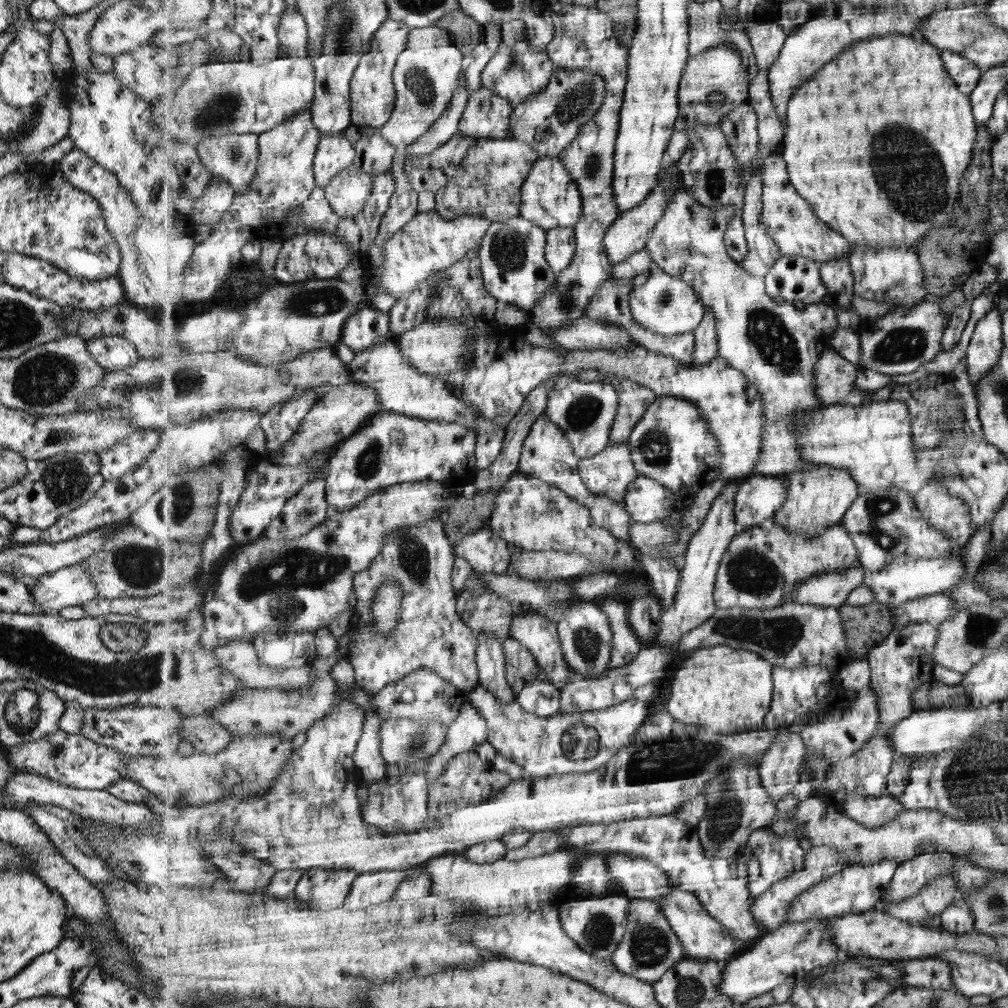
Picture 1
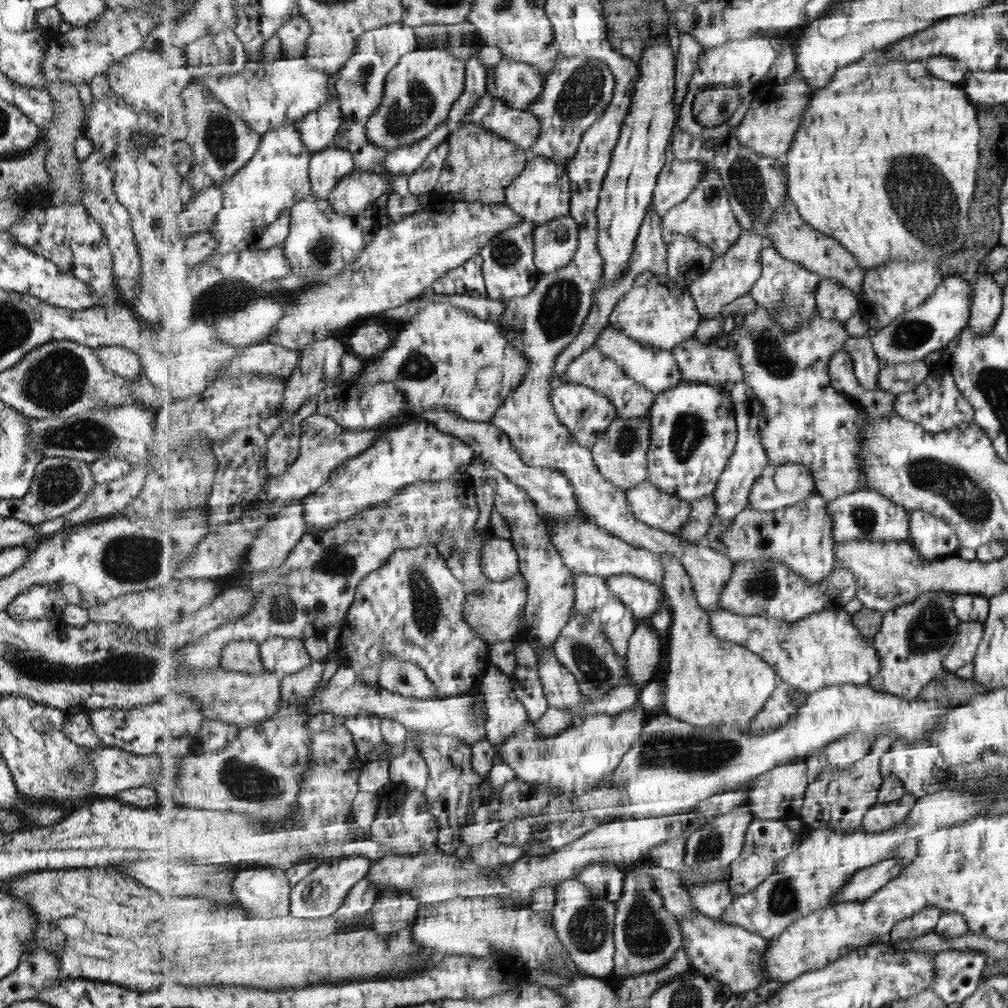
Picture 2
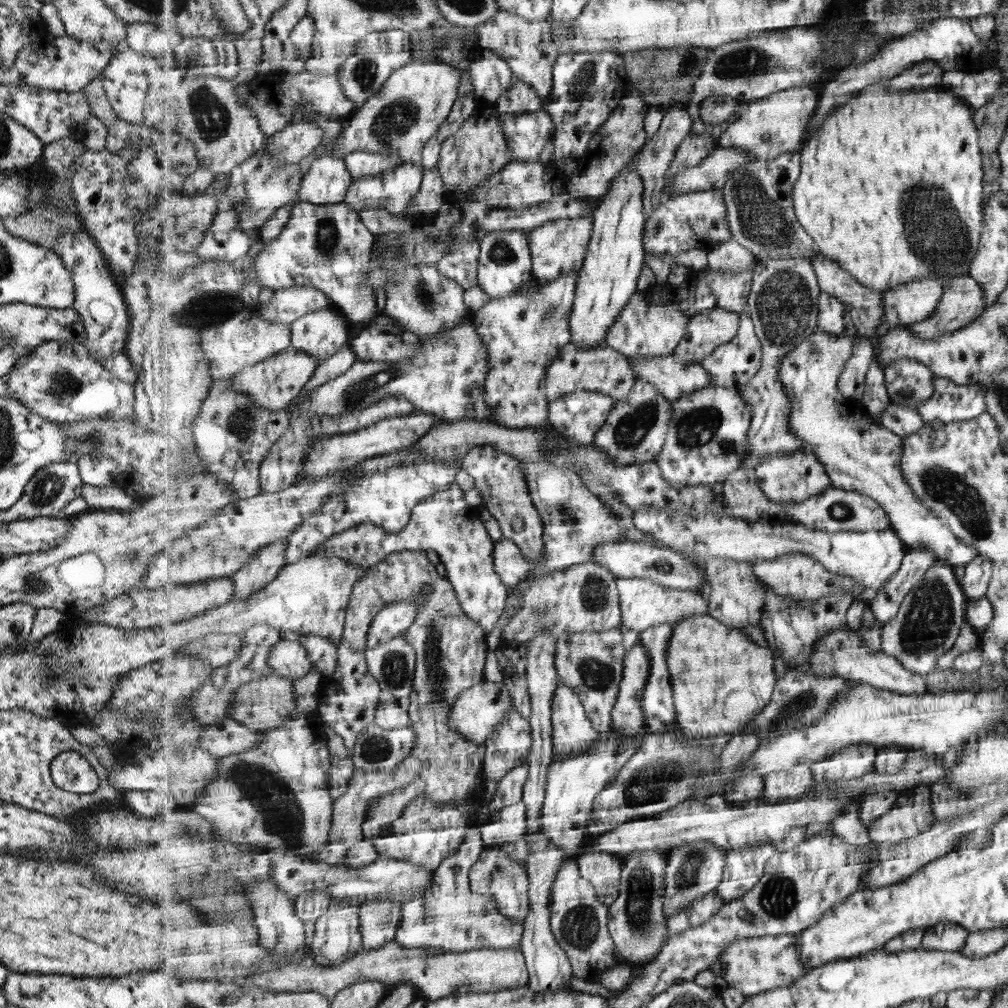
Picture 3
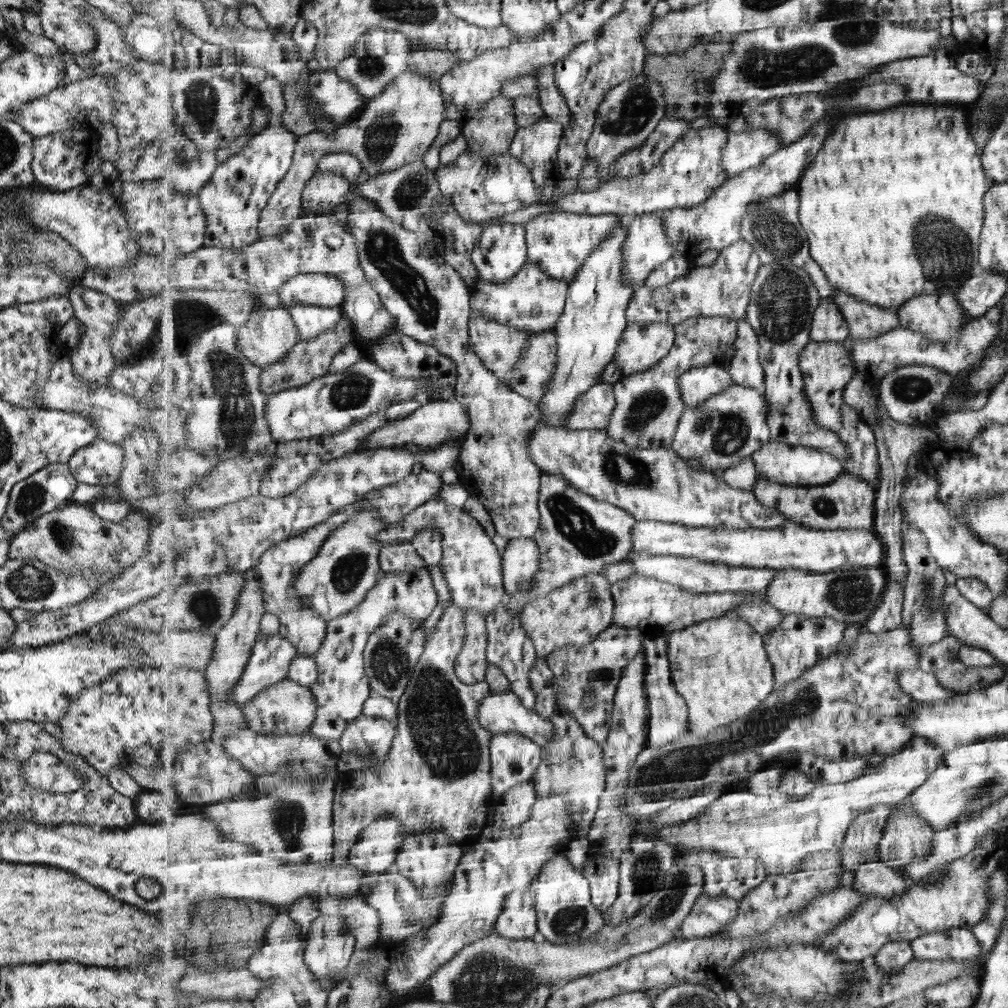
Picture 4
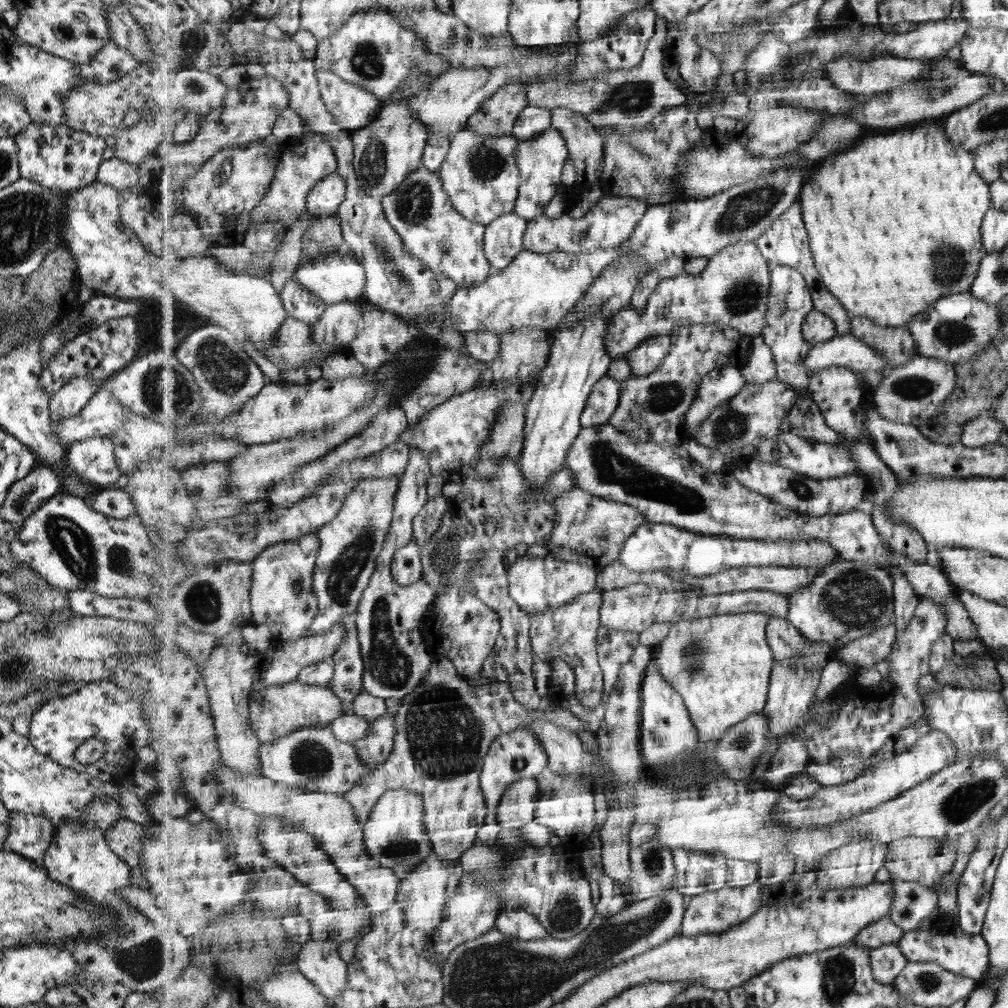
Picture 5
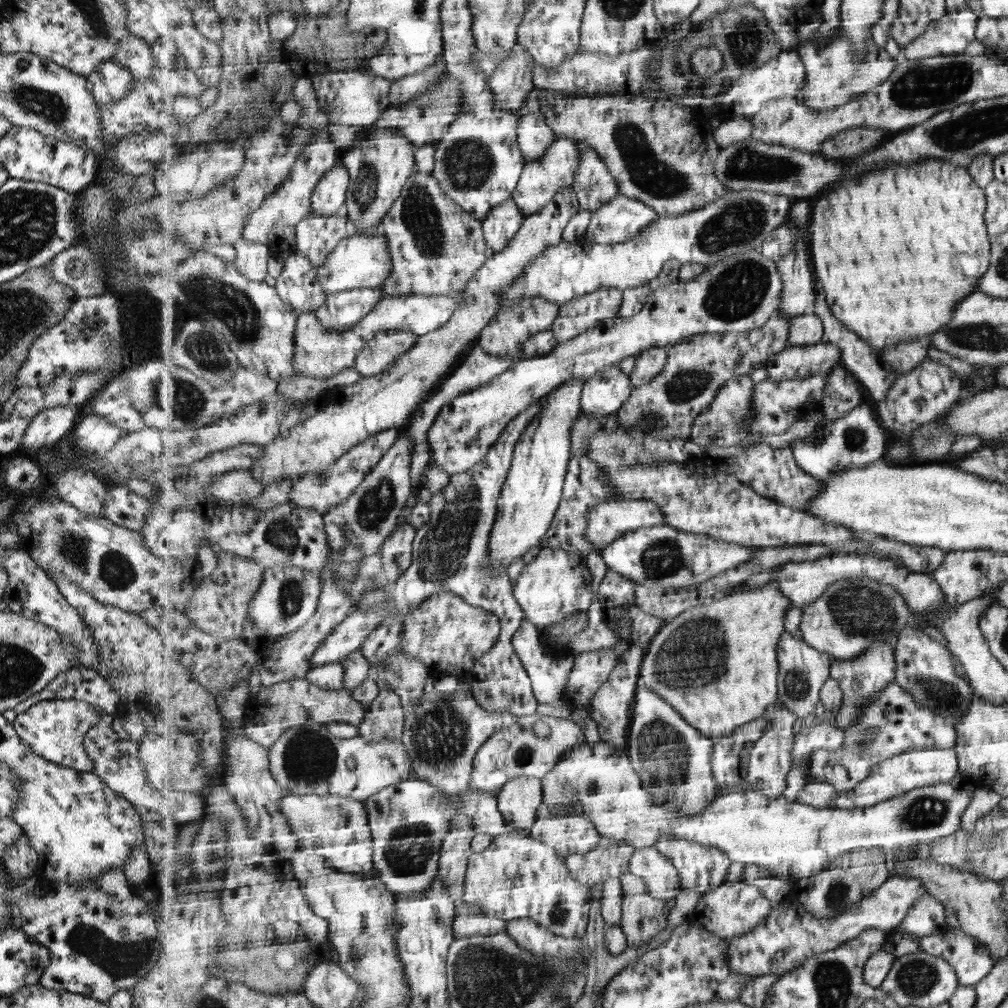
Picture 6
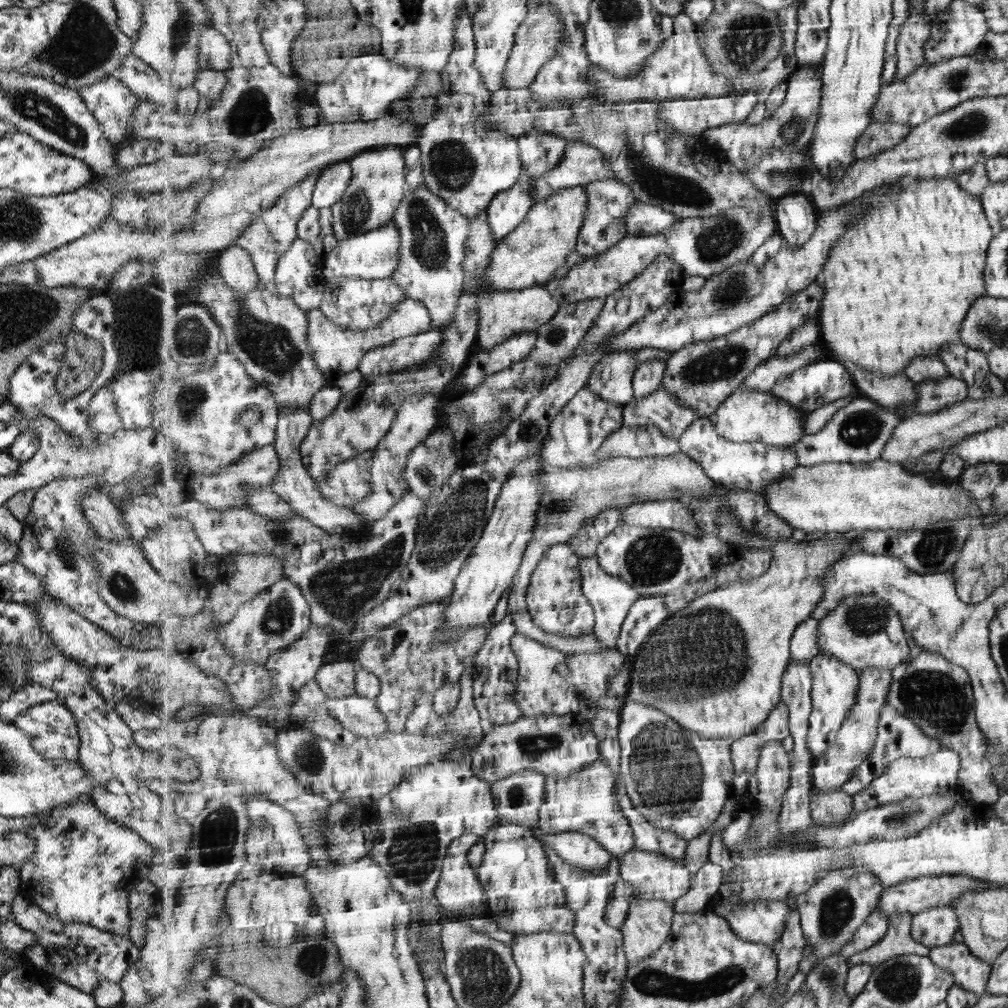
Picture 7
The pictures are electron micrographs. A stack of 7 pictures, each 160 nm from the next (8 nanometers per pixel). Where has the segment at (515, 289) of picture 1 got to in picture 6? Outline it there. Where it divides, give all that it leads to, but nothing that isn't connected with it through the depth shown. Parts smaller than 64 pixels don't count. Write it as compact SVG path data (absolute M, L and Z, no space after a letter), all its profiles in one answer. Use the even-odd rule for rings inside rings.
M511 198L495 206L489 216L482 220L484 237L490 253L501 253L522 228L525 215Z

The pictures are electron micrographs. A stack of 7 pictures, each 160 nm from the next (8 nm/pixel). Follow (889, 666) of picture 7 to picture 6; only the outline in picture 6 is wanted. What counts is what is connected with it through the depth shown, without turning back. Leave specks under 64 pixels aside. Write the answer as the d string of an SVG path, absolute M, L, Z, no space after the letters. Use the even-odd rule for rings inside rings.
M868 574L843 578L841 581L832 584L821 598L803 610L801 636L809 646L819 652L829 653L834 659L859 658L877 642L890 641L896 647L900 632L916 617L911 612L911 608L906 605L903 595L899 594L894 586L877 582L869 578Z

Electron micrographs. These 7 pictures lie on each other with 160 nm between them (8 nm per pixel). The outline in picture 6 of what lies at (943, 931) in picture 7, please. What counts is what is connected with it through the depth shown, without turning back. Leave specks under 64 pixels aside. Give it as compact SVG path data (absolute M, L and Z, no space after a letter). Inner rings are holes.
M925 895L911 907L901 927L916 937L923 938L947 929L946 907L932 895Z

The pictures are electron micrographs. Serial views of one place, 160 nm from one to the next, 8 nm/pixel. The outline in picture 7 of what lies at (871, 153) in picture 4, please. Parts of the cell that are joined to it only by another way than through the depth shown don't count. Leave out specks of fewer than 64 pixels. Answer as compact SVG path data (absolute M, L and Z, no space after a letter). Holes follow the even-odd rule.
M912 178L907 183L899 183L894 188L881 188L868 191L862 197L864 218L852 220L848 224L845 236L834 246L828 263L823 270L823 282L826 287L826 298L823 300L820 312L820 327L823 331L822 343L827 348L831 358L843 362L858 364L877 374L905 373L906 366L912 359L921 356L937 355L941 347L947 343L958 341L967 319L967 313L974 306L975 301L987 295L986 269L988 250L994 237L994 227L987 218L982 199L963 190L954 178Z

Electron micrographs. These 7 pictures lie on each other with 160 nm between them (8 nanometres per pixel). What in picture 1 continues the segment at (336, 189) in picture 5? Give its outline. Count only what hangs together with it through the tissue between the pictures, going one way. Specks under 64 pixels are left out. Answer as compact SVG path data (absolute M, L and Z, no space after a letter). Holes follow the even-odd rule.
M345 134L322 136L314 160L317 186L326 187L344 170L355 164L357 150Z

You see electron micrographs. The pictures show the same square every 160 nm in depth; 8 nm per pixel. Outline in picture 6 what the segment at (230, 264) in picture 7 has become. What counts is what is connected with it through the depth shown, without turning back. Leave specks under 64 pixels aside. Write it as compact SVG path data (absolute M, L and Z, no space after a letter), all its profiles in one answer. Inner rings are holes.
M245 238L233 246L236 250L234 263L239 272L251 278L251 281L264 281L267 276L267 262L274 255L270 247Z

